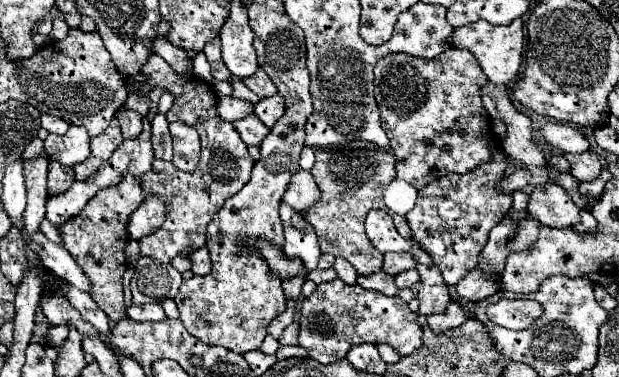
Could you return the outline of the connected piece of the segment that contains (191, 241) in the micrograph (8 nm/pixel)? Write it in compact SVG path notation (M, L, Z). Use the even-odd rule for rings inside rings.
M195 77L189 83L185 83L183 89L185 89L185 93L173 101L171 109L167 111L167 117L169 117L169 121L189 123L193 129L199 131L199 135L201 135L199 167L195 173L173 175L171 163L155 159L153 169L147 171L147 175L141 181L143 195L145 197L157 195L163 199L163 203L167 207L165 223L157 231L153 231L151 235L147 235L139 241L141 255L153 257L161 263L169 263L173 257L177 257L181 253L191 255L193 251L197 251L199 247L205 245L205 233L207 233L209 221L223 207L225 199L229 199L231 195L235 195L237 191L241 191L245 187L245 183L249 181L251 169L255 165L255 161L251 159L247 145L241 141L237 129L233 125L217 119L217 115L215 115L217 95L213 95L213 87L207 81Z

